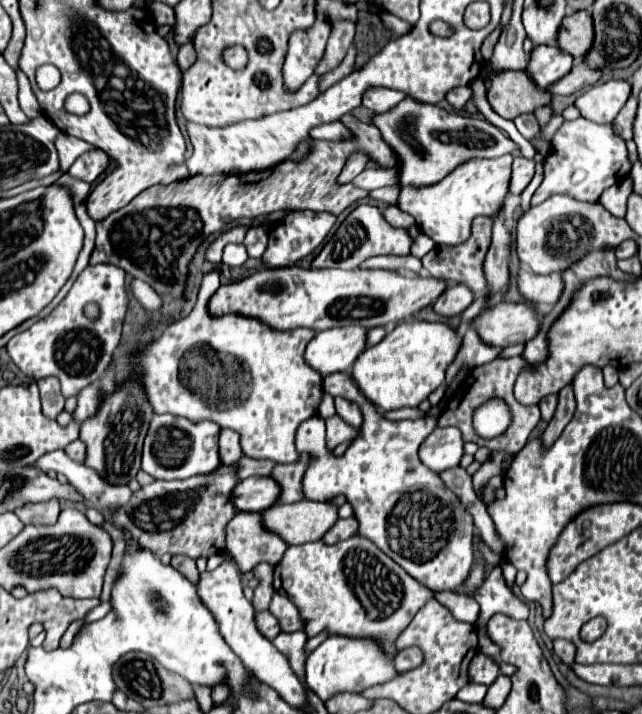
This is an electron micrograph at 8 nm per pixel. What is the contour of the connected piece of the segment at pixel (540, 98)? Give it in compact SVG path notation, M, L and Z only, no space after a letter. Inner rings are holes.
M523 71L497 75L487 89L487 101L493 111L505 119L515 119L523 113L533 113L537 107L551 103L551 93L535 85Z

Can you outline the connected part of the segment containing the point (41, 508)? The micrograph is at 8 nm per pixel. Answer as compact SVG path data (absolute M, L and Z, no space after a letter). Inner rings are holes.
M49 499L41 503L25 503L13 511L25 525L55 525L59 517L59 501Z

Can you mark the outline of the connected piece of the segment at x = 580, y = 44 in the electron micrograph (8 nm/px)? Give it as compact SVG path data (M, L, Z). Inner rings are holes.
M577 11L565 17L565 23L559 31L559 47L573 55L577 61L585 59L585 55L593 47L593 17L589 11Z

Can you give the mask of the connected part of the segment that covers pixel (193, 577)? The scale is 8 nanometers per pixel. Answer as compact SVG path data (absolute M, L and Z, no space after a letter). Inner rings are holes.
M173 555L171 565L173 565L177 571L181 571L191 583L197 583L199 571L197 571L197 567L195 567L195 559L189 559L189 557L185 557L185 555Z

